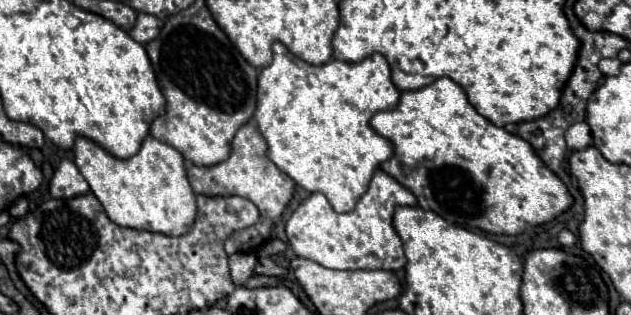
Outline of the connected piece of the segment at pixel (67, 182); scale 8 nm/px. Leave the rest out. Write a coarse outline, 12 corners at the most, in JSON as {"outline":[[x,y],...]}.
{"outline":[[62,159],[50,195],[72,199],[90,191],[70,159]]}

